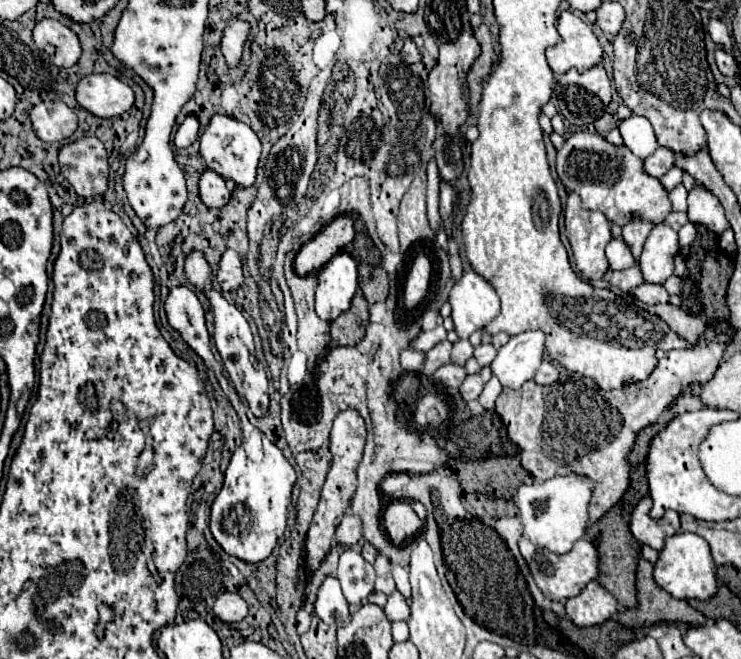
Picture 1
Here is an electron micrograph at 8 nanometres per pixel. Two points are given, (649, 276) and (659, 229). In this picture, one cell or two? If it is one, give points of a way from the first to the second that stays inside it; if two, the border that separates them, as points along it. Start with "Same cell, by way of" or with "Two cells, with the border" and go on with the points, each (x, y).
Same cell, by way of (648, 272)

